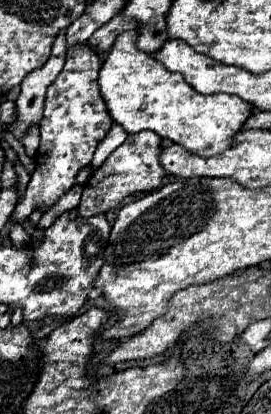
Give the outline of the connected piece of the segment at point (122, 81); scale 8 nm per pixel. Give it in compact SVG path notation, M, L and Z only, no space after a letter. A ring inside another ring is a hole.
M133 30L119 34L107 52L99 70L99 86L109 116L129 134L151 130L161 138L187 148L191 154L205 158L221 154L225 148L229 148L229 144L233 144L233 136L237 130L241 130L241 124L251 112L251 106L237 96L203 96L195 92L179 72L167 72L165 66L159 64L151 54L137 50L133 44Z

